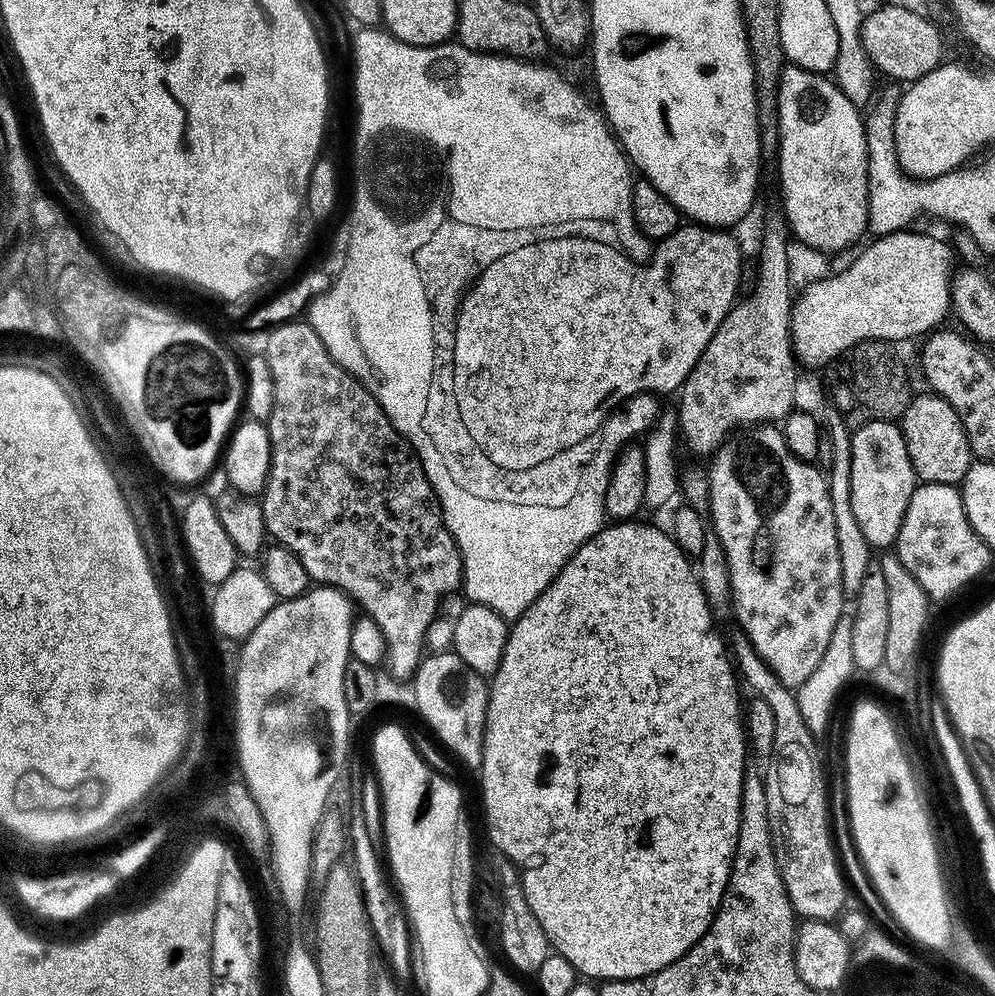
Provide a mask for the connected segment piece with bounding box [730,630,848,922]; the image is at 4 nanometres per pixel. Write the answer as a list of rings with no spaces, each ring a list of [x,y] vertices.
[[[739,630],[733,632],[732,644],[730,640],[730,656],[734,661],[735,671],[743,687],[745,689],[748,687],[755,699],[767,702],[774,714],[774,746],[771,756],[767,757],[763,777],[772,845],[778,870],[782,874],[782,882],[786,886],[786,894],[797,917],[804,920],[835,921],[845,911],[844,903],[848,900],[848,888],[844,885],[844,876],[840,873],[839,862],[836,861],[836,848],[832,845],[832,828],[828,825],[828,780],[824,777],[820,748],[816,745],[817,733],[812,732],[810,726],[806,726],[806,718],[802,718],[802,710],[798,710],[795,691],[784,685],[776,677],[774,670],[766,666],[766,662],[758,654],[758,650],[754,650],[750,638],[746,638],[744,632]]]

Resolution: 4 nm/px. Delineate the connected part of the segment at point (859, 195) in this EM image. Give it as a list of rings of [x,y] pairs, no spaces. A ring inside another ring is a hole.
[[[793,64],[785,65],[780,79],[778,114],[781,139],[778,165],[780,188],[784,191],[782,211],[791,235],[822,253],[840,253],[844,248],[855,245],[863,232],[869,231],[868,149],[861,144],[865,139],[865,117],[858,105],[839,89],[833,79]]]

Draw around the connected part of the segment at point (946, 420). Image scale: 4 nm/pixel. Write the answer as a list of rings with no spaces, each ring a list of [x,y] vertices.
[[[925,393],[911,397],[900,419],[912,469],[921,483],[959,485],[963,483],[974,458],[969,450],[969,440],[954,408],[936,393]]]

